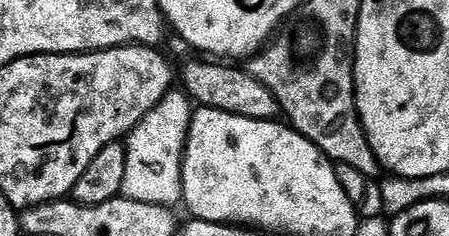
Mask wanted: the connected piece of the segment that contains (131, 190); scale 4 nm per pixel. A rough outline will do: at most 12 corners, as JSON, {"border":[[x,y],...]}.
{"border":[[169,92],[125,143],[121,195],[171,207],[194,113]]}

